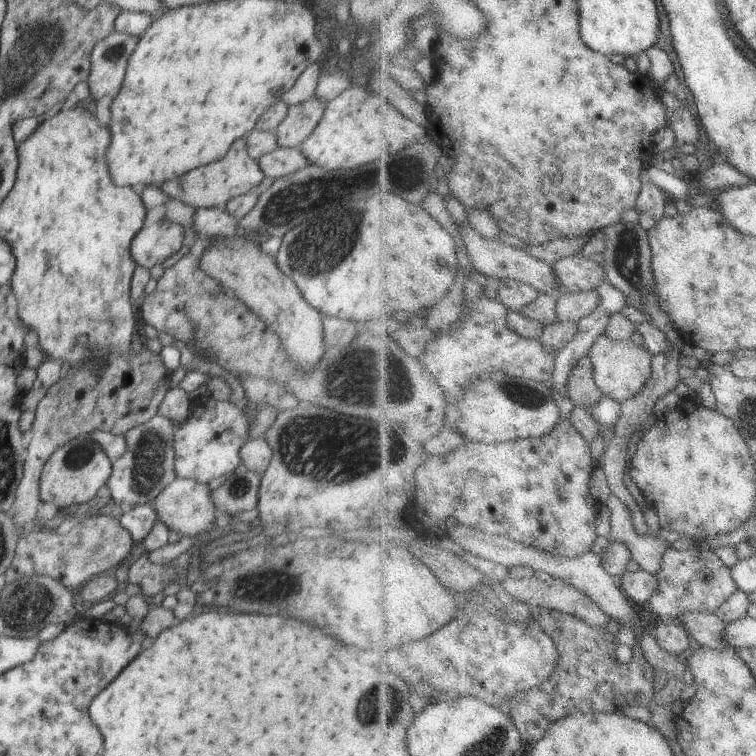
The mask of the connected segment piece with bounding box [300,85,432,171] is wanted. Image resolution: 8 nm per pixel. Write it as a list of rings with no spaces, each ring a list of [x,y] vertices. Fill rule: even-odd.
[[[355,85],[327,102],[320,122],[312,134],[302,142],[300,149],[312,165],[328,168],[328,170],[348,170],[348,168],[352,170],[354,168],[354,171],[357,171],[360,166],[376,159],[390,158],[415,144],[430,142],[432,142],[432,138],[430,138],[428,128],[408,118],[390,98],[384,100],[381,96],[376,96],[370,87]]]

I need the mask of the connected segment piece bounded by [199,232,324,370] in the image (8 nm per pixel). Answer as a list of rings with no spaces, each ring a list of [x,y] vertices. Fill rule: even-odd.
[[[232,232],[230,236],[210,237],[210,240],[214,240],[214,243],[210,243],[201,254],[199,267],[224,286],[224,289],[232,288],[246,307],[280,335],[282,346],[292,356],[296,366],[306,370],[312,368],[324,354],[322,316],[319,310],[304,300],[297,284],[280,270],[276,258],[261,249],[254,234],[246,238]]]

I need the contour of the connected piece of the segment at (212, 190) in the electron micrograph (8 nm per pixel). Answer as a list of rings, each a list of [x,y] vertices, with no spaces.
[[[238,138],[230,146],[230,150],[224,158],[218,159],[208,166],[202,165],[195,168],[192,172],[187,172],[176,180],[165,182],[160,187],[169,198],[180,200],[188,206],[193,206],[196,210],[214,207],[225,209],[225,205],[230,199],[254,190],[263,178],[263,172],[258,162],[248,154],[246,140]]]

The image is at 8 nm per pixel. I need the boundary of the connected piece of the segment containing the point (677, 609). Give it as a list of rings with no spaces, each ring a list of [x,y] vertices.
[[[694,547],[687,551],[668,549],[664,555],[659,591],[650,601],[653,612],[663,620],[676,620],[685,612],[716,613],[726,604],[740,585],[736,582],[731,569],[717,552]]]

